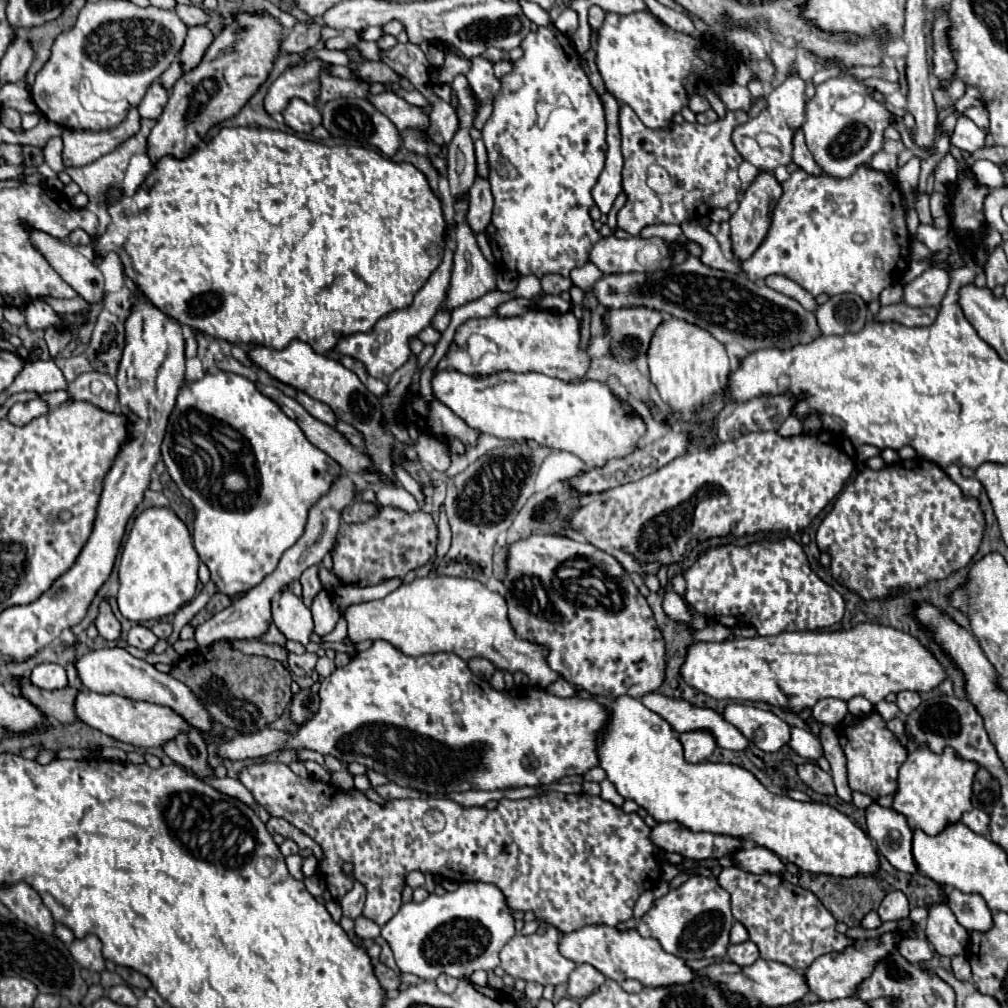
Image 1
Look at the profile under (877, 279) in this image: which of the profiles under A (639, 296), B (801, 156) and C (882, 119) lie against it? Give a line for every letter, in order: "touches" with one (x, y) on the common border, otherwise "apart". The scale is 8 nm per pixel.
A: touches (752, 280)
B: touches (809, 173)
C: touches (845, 177)

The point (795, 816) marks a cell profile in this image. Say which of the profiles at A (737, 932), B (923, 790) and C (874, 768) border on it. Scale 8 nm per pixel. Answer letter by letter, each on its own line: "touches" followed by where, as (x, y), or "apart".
A: apart
B: apart
C: apart

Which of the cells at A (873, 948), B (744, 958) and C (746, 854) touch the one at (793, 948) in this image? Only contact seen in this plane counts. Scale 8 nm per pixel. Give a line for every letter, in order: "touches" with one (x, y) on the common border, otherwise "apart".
A: touches (829, 952)
B: touches (756, 947)
C: touches (757, 873)

